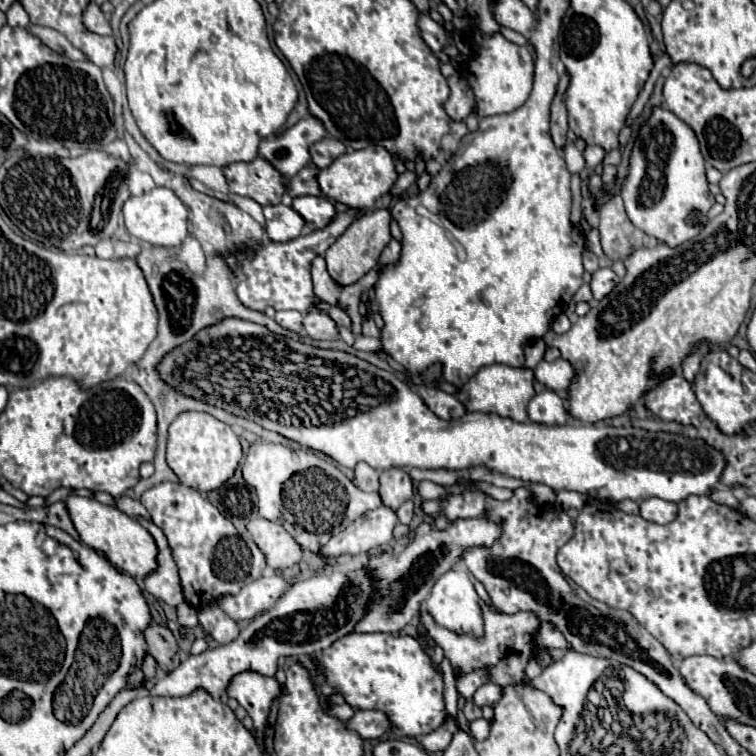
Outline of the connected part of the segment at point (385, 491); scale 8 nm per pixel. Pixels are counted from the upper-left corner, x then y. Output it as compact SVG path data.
M391 467L381 473L381 489L379 489L383 505L391 509L399 509L413 495L413 481L403 467Z

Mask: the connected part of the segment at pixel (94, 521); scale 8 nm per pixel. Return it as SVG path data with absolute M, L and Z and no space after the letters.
M71 495L67 499L67 509L69 509L69 515L73 519L73 525L81 537L81 541L85 545L89 545L91 549L103 553L119 571L123 571L135 579L145 579L147 575L151 575L157 569L159 549L155 545L155 539L135 519L125 515L117 507L103 505L95 499L77 497L77 495Z

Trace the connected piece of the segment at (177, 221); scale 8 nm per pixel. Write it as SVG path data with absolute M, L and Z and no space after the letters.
M155 187L149 193L143 193L141 197L129 197L123 205L123 215L125 215L125 227L133 237L157 247L179 245L185 239L189 227L187 205L183 205L183 201L171 189L165 187Z

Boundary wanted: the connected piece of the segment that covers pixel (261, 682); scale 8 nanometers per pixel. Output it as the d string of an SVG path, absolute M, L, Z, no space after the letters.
M243 671L235 675L227 685L227 695L237 699L239 705L251 715L255 725L255 735L259 739L263 737L267 725L269 705L279 693L281 685L277 683L275 677L263 677L261 673L255 671Z

